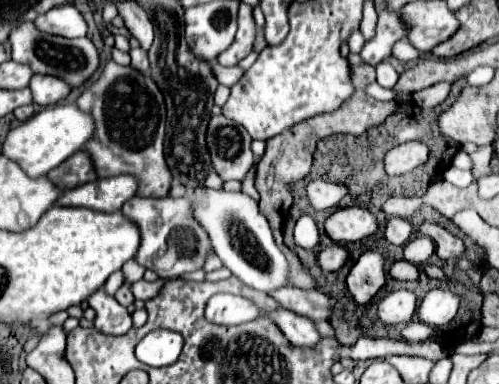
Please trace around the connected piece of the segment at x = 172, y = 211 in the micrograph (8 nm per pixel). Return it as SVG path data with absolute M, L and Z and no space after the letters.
M132 197L124 203L122 213L130 217L142 233L142 243L136 253L136 261L154 271L162 279L176 279L184 273L192 273L204 267L208 255L212 255L212 243L208 233L196 219L192 219L192 201L188 197Z

